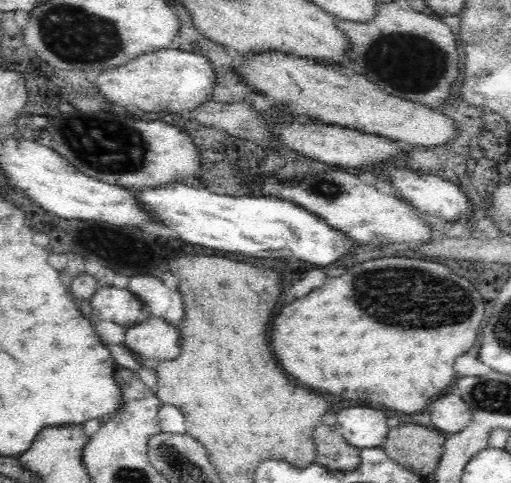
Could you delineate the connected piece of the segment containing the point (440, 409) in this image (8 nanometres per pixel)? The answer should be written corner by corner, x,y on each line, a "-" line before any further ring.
457,392
436,399
432,405
428,405
426,412
432,418
432,425
444,435
463,431
472,417
471,409

